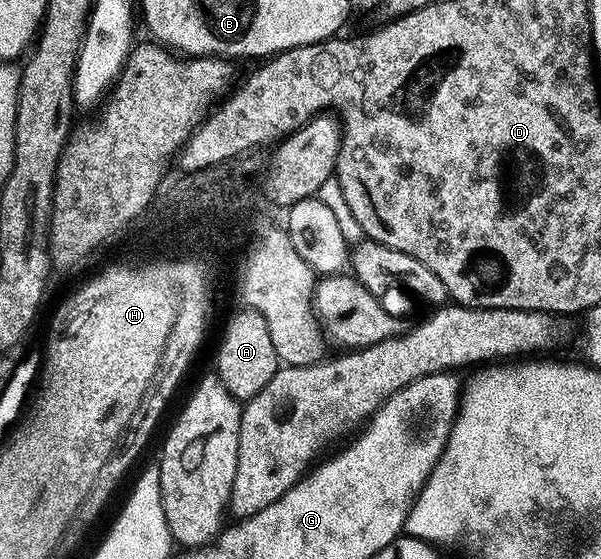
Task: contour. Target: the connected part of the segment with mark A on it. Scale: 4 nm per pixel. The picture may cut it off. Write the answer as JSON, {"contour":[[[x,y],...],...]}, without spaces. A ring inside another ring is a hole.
{"contour":[[[243,307],[226,324],[222,332],[222,345],[218,348],[218,369],[216,375],[222,380],[231,395],[239,402],[251,400],[276,374],[280,361],[276,354],[276,346],[272,346],[270,323],[262,317],[261,312],[253,308]]]}

